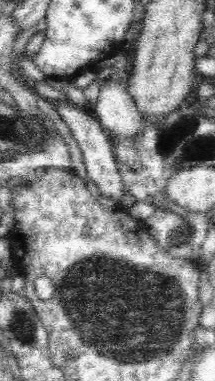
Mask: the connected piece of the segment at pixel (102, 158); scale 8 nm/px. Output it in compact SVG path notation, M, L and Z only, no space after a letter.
M59 101L54 108L69 127L73 138L75 138L81 149L91 188L96 190L101 196L115 200L116 204L118 204L117 208L119 208L121 204L121 195L126 192L123 179L119 174L119 169L117 169L117 163L115 163L114 139L102 129L101 124L98 122L94 114L89 114L85 109L79 109L79 107L72 102Z

